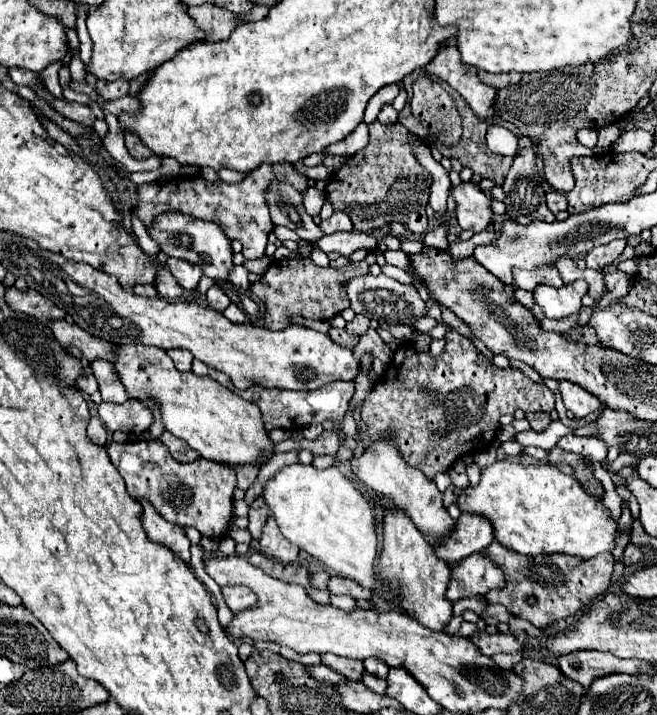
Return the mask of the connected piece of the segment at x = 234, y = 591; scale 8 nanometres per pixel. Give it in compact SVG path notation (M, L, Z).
M226 585L222 587L222 595L224 595L224 601L226 605L236 613L240 611L246 611L250 609L254 603L256 603L256 595L244 587L244 585Z

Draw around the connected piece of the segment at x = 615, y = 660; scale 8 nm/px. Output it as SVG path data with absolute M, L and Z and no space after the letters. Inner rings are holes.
M574 651L568 655L558 657L558 669L572 681L590 687L594 679L614 675L614 673L628 673L636 675L636 659L620 659L614 655L606 655L600 651Z

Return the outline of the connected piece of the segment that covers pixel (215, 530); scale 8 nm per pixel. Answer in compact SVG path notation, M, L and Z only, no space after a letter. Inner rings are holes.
M112 441L106 445L106 451L134 499L148 501L166 521L178 527L196 527L210 539L224 537L234 515L232 491L236 487L236 473L232 467L206 459L178 463L160 441Z

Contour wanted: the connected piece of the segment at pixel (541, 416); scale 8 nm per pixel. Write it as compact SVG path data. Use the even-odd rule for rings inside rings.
M528 413L526 419L534 431L544 431L552 421L548 413Z

